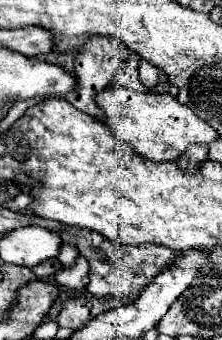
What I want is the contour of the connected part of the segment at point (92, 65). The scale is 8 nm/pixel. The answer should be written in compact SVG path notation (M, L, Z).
M95 36L87 42L87 48L83 48L83 52L77 54L75 58L75 76L79 78L79 88L77 92L73 92L71 96L67 96L69 102L73 102L75 108L79 108L81 112L85 114L93 114L97 118L101 118L105 112L103 108L99 108L97 104L97 96L105 90L105 88L111 88L117 84L117 70L121 68L123 60L127 60L131 52L127 50L127 46L121 42L121 40L113 40L113 38L101 38L101 36Z

